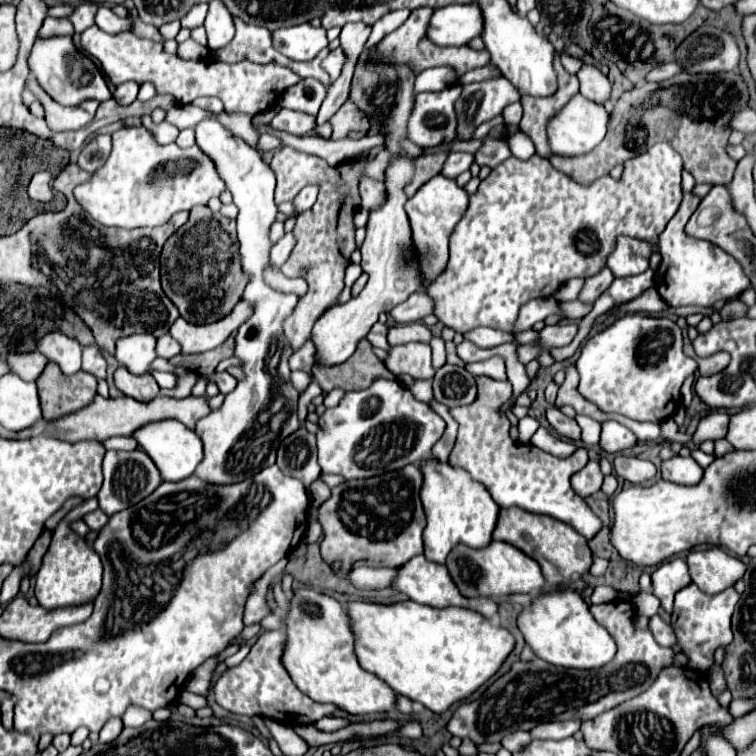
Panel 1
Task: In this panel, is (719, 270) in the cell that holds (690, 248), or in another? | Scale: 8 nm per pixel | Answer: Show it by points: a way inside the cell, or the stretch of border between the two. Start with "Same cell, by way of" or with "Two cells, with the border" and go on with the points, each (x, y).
Same cell, by way of (709, 275)

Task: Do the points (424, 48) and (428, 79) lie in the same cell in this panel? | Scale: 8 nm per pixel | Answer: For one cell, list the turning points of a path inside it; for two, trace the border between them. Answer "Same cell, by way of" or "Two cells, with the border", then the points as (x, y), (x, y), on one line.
Two cells, with the border (418, 72), (422, 72), (424, 71), (424, 69), (429, 69), (432, 67), (449, 65), (450, 67), (455, 68), (458, 77)

